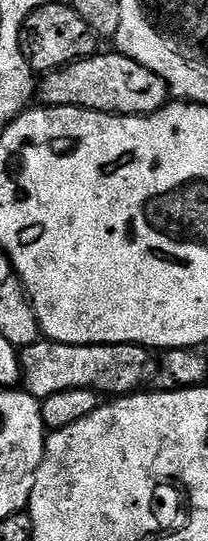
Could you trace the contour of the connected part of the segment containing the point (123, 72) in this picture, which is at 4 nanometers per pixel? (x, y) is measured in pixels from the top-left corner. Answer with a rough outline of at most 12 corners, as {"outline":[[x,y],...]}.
{"outline":[[96,53],[38,80],[44,107],[152,115],[157,73]]}

